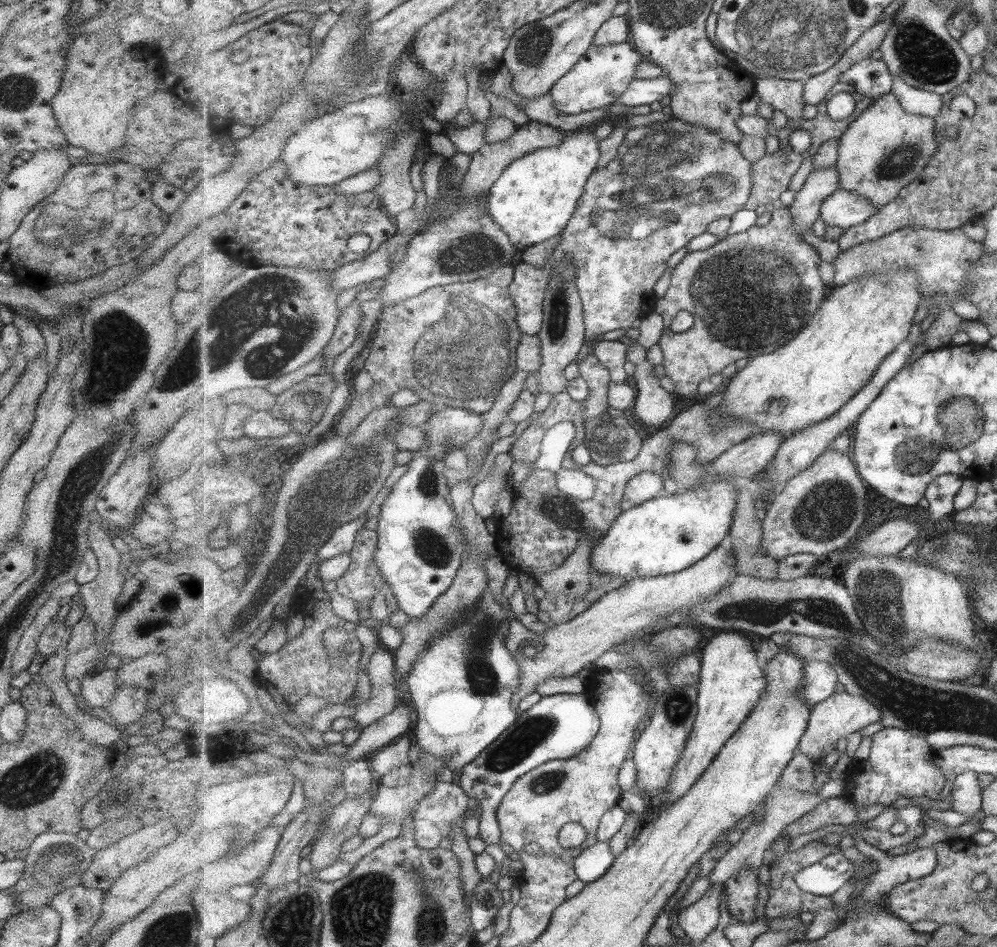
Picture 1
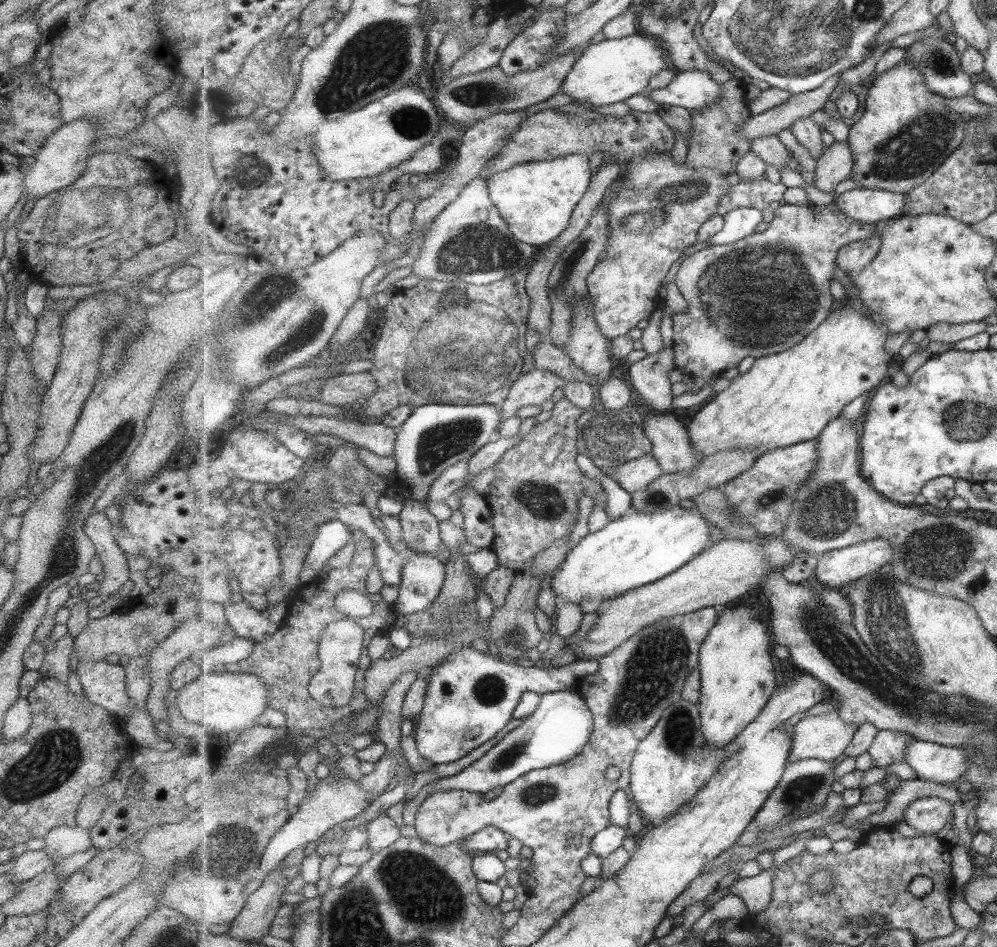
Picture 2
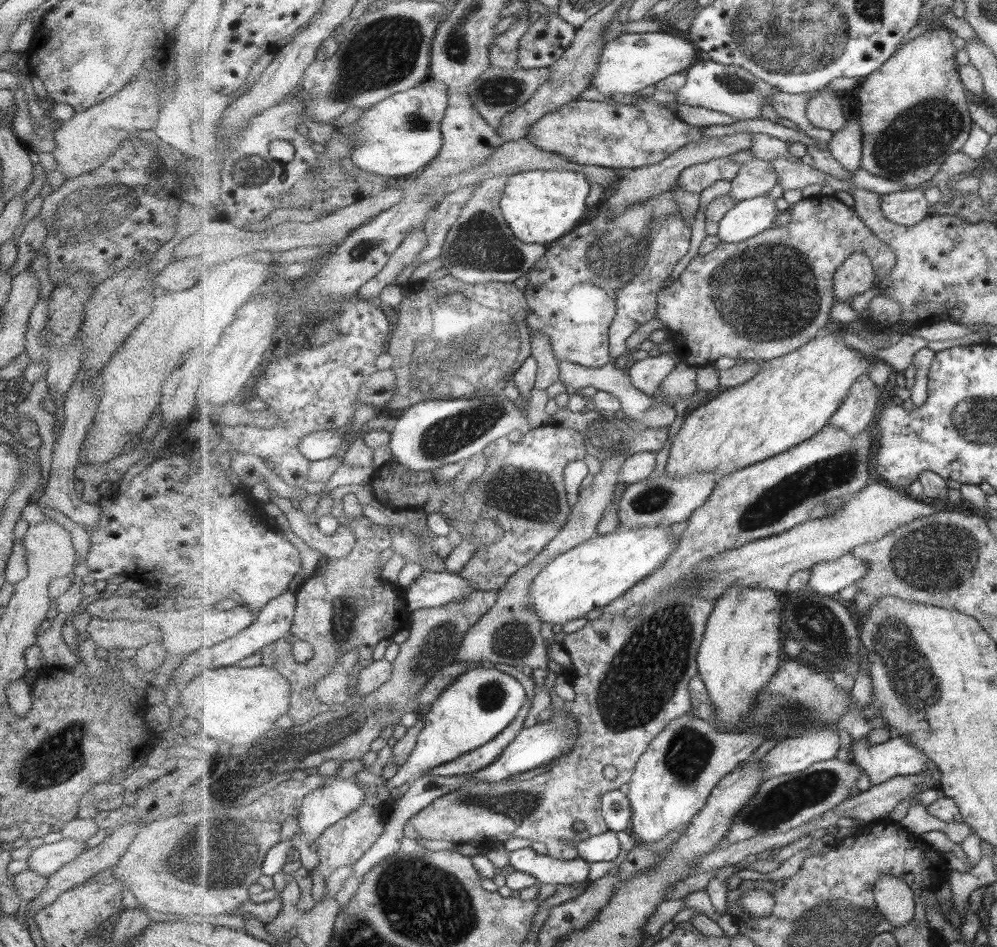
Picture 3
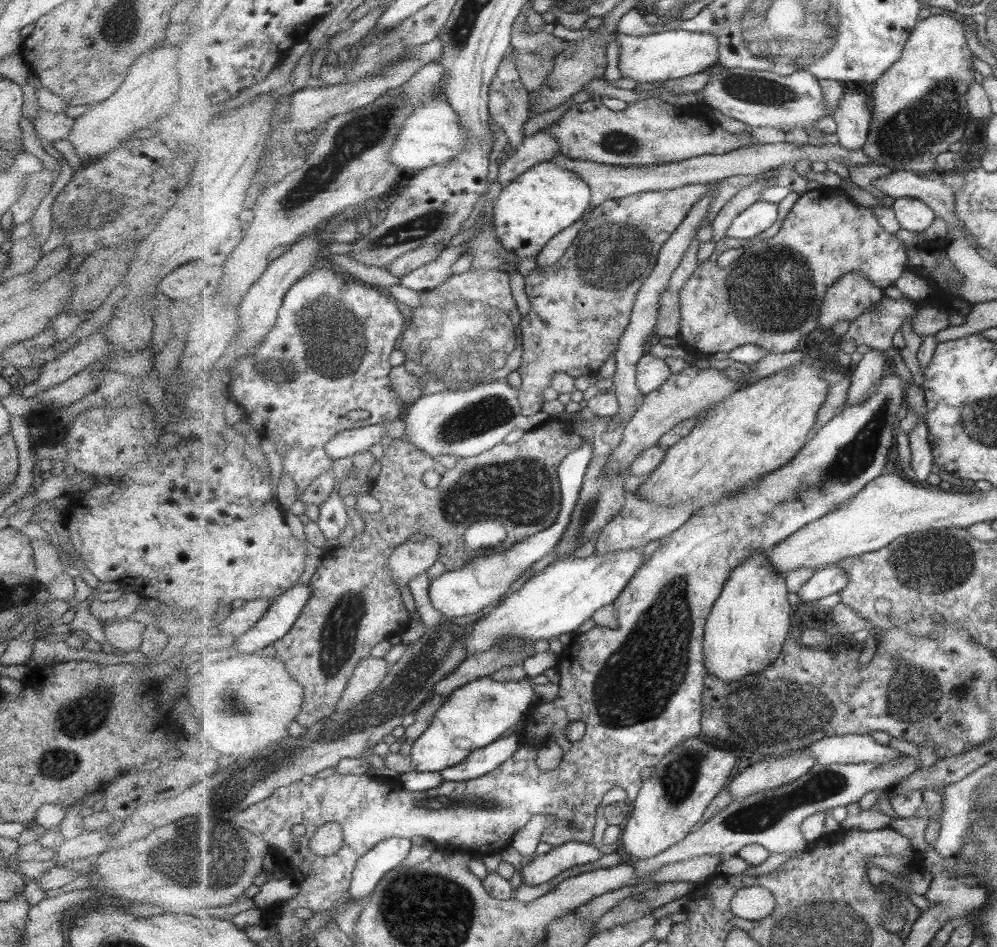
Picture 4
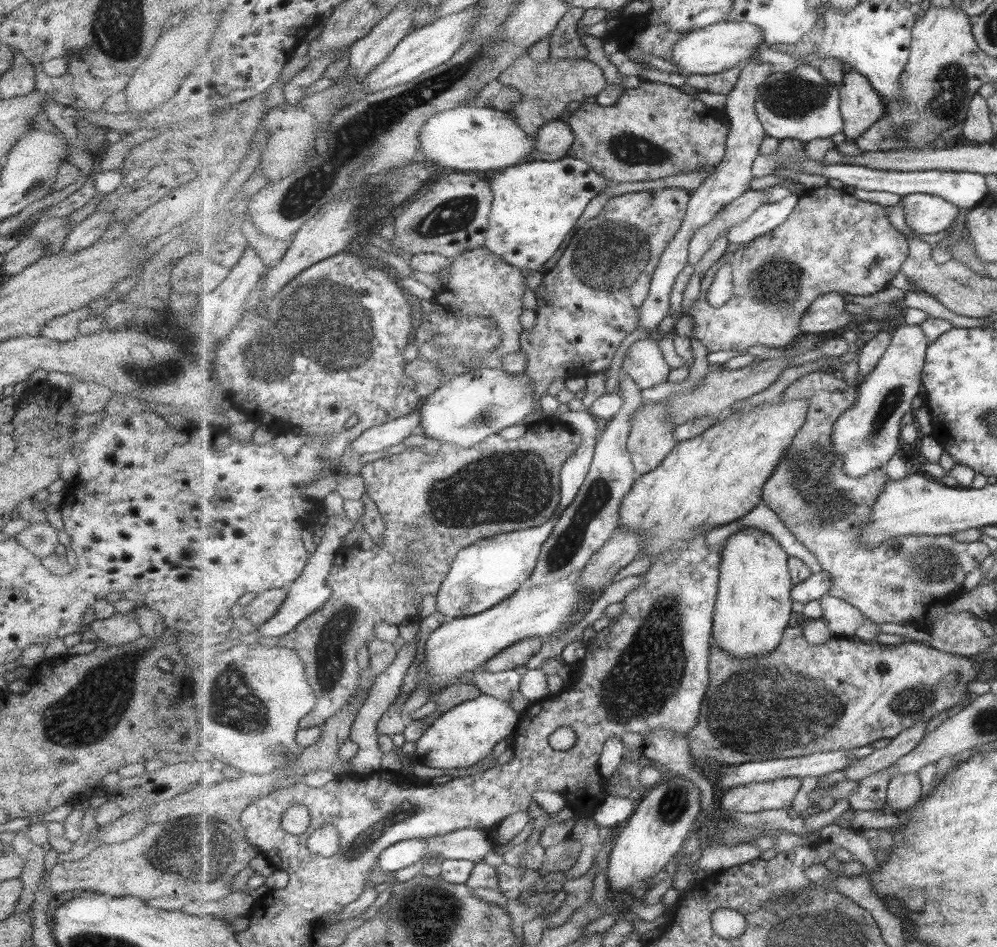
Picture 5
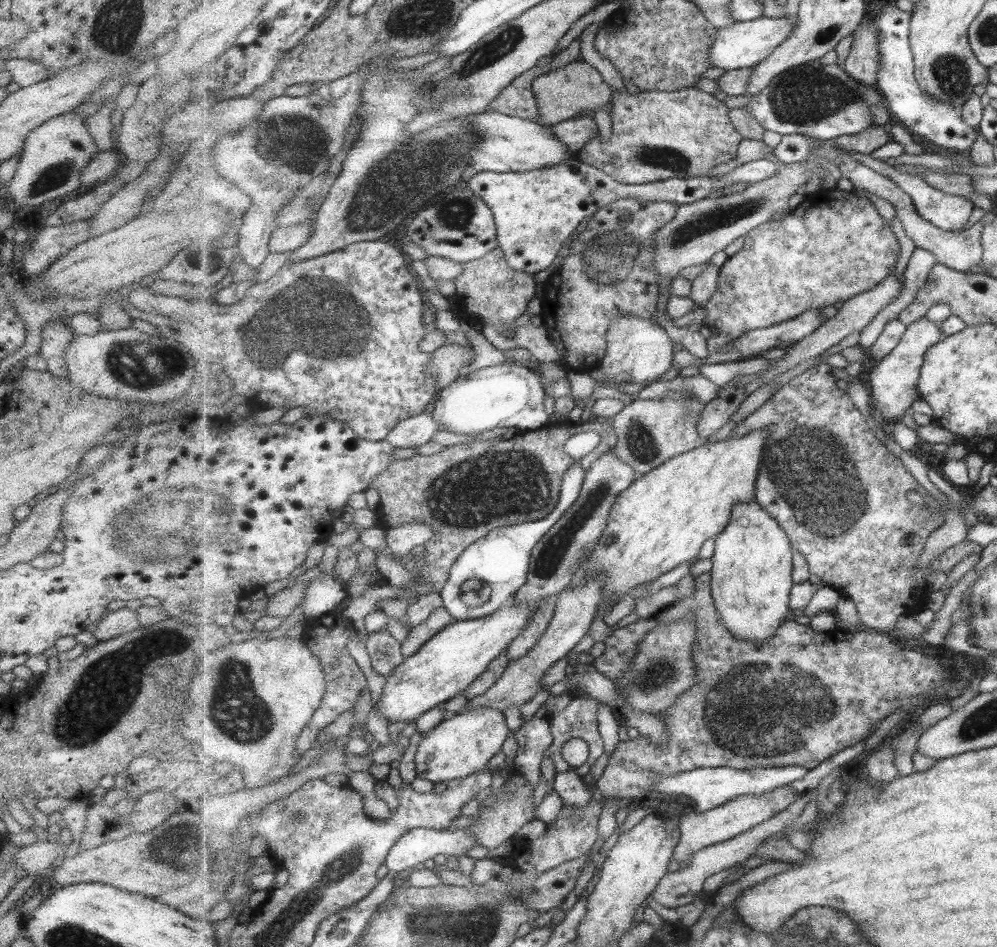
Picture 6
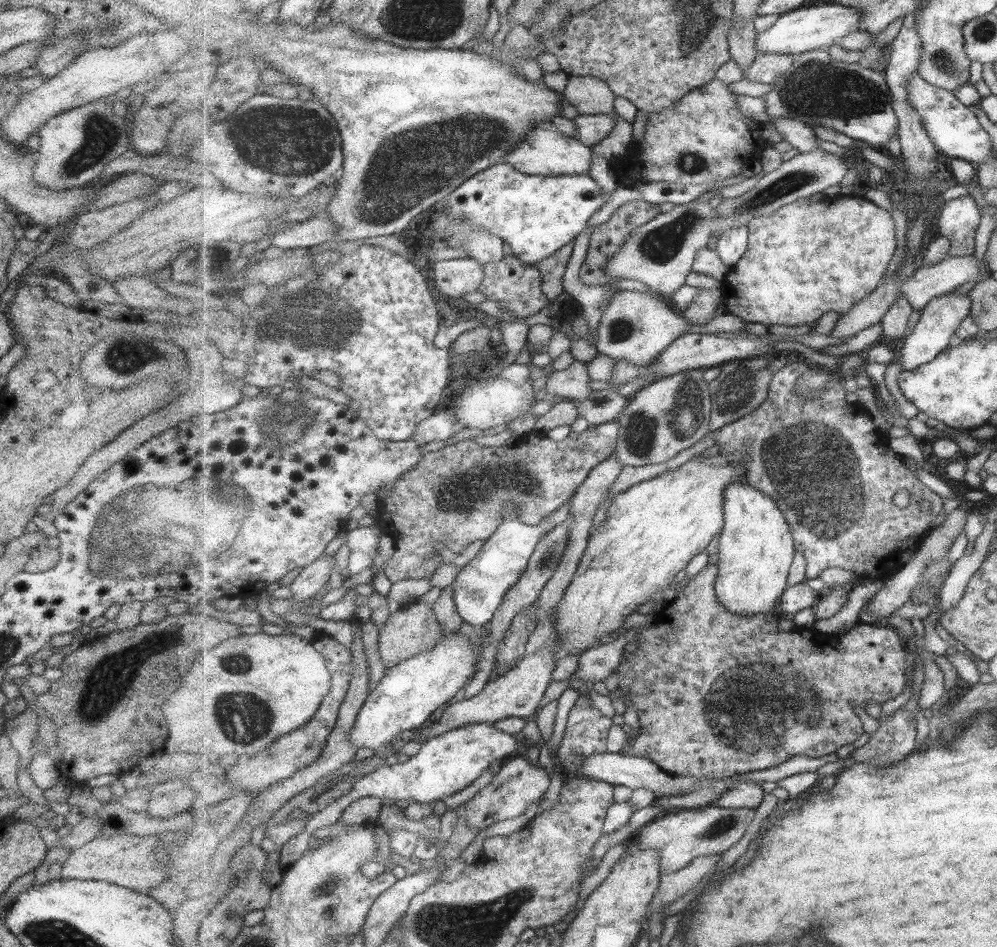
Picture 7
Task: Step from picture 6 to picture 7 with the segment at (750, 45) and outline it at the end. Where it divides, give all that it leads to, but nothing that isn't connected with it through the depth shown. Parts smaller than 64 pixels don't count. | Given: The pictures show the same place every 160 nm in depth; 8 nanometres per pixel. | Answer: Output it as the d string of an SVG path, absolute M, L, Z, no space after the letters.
M815 3L798 7L791 12L782 14L780 19L765 32L758 32L756 49L759 53L775 53L799 55L814 50L828 50L839 44L841 38L847 36L854 28L861 29L864 12L855 7L837 3Z

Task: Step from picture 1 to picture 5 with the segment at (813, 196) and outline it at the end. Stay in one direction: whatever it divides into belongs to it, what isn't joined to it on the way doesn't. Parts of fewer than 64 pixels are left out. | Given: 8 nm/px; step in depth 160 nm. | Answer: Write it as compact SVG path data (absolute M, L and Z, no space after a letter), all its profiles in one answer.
M849 69L841 88L841 112L845 120L843 135L847 142L855 143L885 117L886 102L863 73Z

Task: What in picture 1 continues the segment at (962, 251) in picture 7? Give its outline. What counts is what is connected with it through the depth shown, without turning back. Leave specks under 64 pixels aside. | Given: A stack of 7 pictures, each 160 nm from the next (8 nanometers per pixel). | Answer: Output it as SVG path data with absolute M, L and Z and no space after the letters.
M840 188L824 201L820 213L827 227L835 226L847 230L867 222L878 214L879 209L866 196Z

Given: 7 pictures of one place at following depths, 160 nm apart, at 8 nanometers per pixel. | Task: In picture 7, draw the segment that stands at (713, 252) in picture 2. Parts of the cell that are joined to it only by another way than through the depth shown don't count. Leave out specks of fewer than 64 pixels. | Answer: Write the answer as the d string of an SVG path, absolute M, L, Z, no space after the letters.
M827 196L817 203L801 198L776 210L771 216L756 216L748 226L747 252L730 269L723 280L723 298L727 314L765 326L815 325L825 314L836 312L838 318L873 294L882 284L881 278L897 252L897 230L890 212L863 196Z

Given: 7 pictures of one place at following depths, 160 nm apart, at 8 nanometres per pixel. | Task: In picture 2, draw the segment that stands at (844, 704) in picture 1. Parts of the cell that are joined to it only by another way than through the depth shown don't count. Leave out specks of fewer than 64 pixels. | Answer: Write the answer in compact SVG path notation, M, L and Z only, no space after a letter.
M838 710L802 718L793 728L788 762L793 764L808 758L832 762L849 748L857 727L839 718Z

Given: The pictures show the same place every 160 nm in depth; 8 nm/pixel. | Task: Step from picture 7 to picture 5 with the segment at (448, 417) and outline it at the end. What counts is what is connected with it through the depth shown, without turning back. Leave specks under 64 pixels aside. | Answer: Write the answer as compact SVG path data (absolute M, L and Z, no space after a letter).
M411 413L401 416L397 420L389 421L387 424L375 426L364 432L357 440L349 446L361 454L365 452L379 452L387 450L391 446L403 444L413 432L422 426L422 414Z

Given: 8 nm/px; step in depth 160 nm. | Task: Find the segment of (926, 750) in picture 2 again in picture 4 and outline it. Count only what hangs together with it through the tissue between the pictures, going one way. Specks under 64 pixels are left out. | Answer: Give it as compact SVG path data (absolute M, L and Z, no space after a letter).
M843 734L831 736L812 744L808 752L816 758L816 764L883 764L902 761L909 757L887 745L879 745L871 735Z

